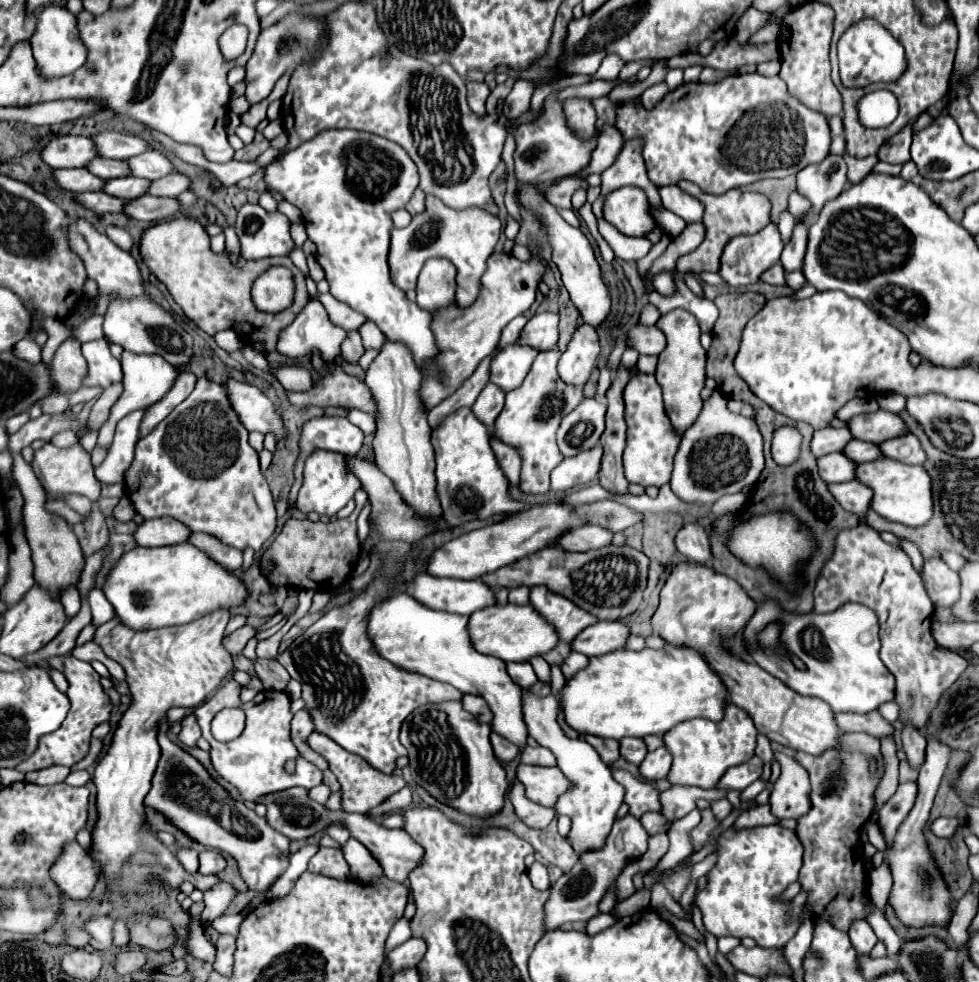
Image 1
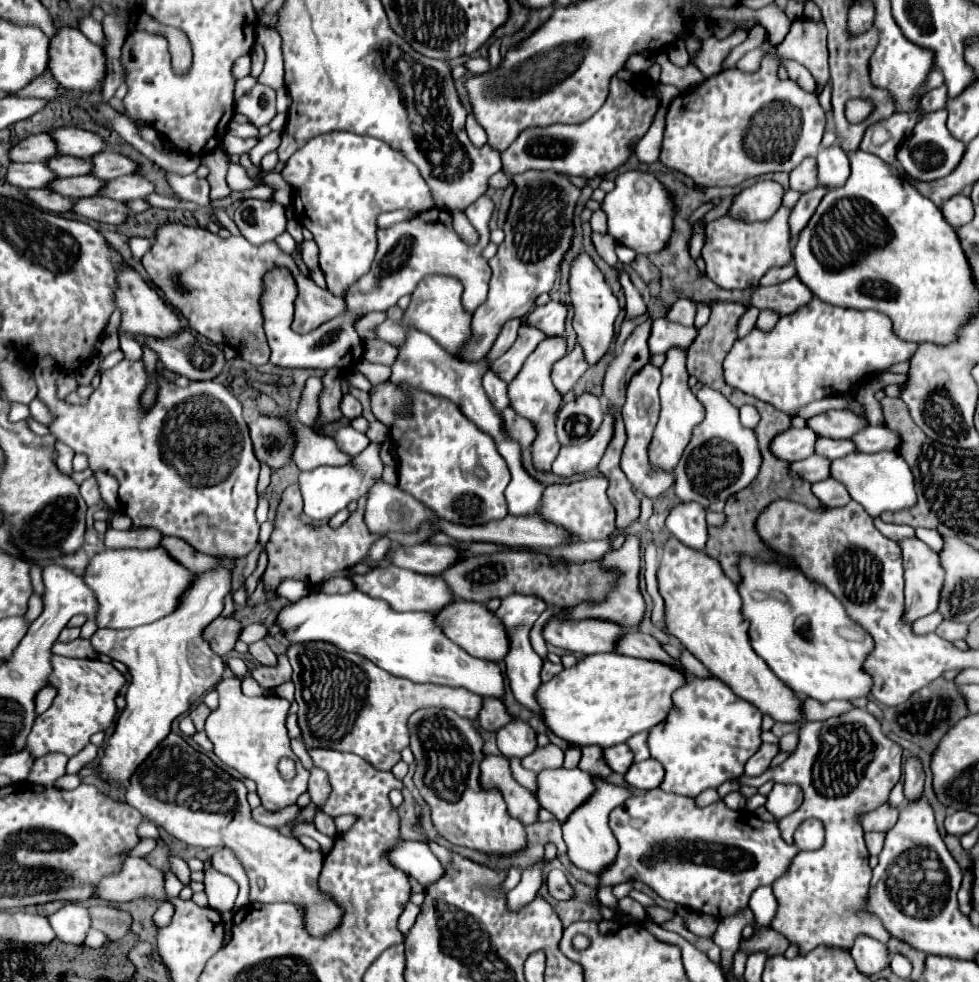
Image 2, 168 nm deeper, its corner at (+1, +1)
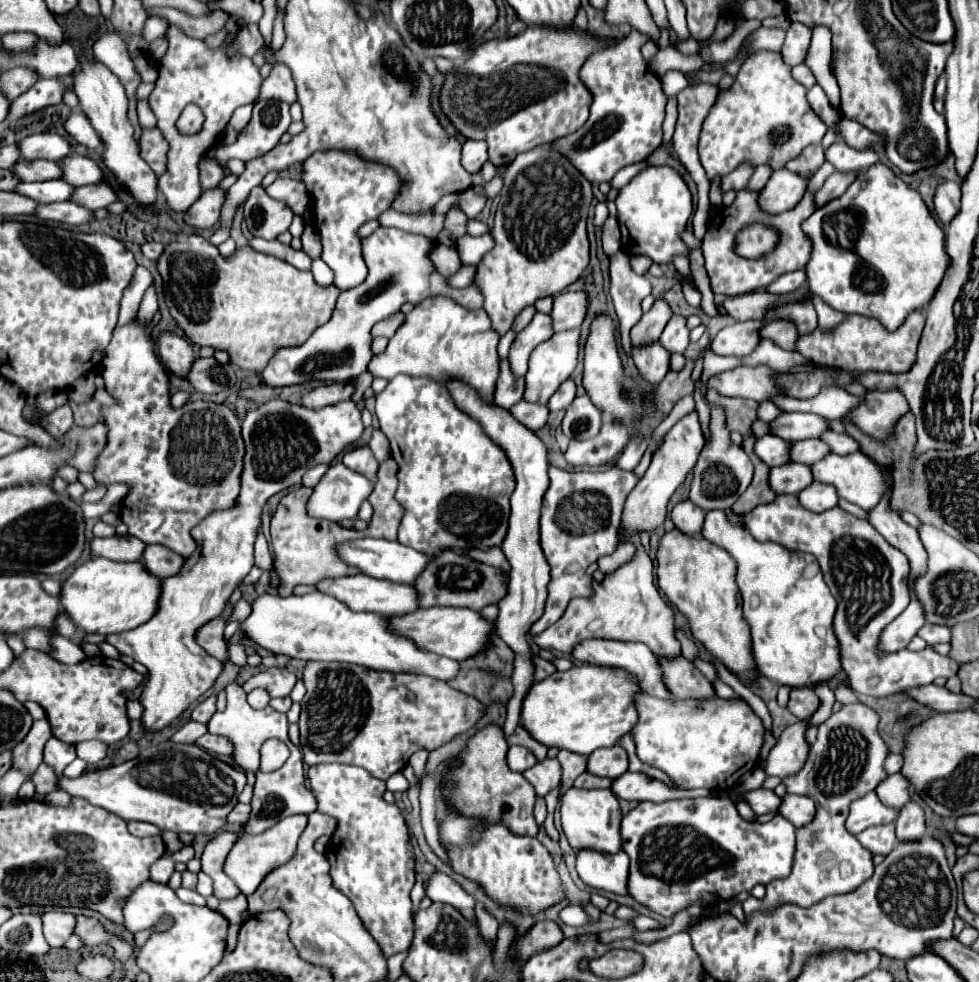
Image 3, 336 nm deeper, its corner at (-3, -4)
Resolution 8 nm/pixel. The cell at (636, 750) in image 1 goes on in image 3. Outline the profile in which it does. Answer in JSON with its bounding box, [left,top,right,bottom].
[587,745,627,779]

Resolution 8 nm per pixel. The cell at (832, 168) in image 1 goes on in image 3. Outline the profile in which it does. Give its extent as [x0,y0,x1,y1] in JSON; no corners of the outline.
[825,141,879,171]

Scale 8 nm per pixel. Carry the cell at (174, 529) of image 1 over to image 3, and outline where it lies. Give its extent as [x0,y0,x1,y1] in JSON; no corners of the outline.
[91,537,145,561]

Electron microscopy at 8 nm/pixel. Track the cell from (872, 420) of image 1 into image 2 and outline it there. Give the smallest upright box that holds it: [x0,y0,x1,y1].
[807,410,869,438]

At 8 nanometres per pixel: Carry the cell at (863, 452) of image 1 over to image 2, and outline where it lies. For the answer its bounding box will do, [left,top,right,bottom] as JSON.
[815,438,857,460]

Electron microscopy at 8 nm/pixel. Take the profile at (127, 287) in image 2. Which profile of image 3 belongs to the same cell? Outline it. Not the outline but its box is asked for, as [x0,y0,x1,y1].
[159,331,197,379]

